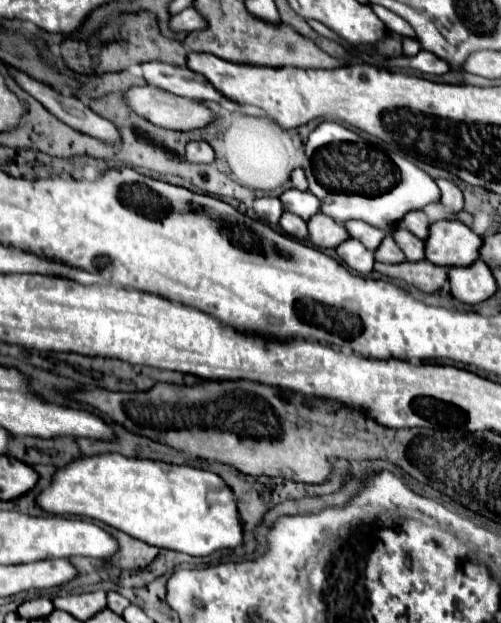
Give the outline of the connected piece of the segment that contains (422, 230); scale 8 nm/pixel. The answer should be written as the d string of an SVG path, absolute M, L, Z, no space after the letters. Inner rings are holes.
M416 210L416 212L408 212L400 224L402 224L406 230L410 230L414 236L418 236L420 240L426 240L426 238L428 238L430 220L426 218L424 212L420 212L420 210Z

